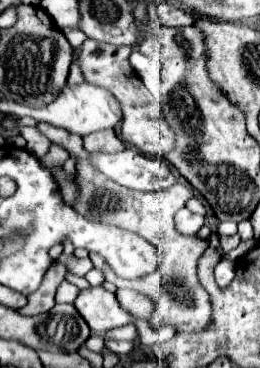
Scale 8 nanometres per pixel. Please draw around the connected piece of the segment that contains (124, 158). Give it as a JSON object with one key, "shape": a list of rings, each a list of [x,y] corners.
{"shape":[[[125,148],[117,154],[91,154],[91,162],[109,180],[121,186],[133,186],[135,190],[163,190],[175,184],[175,176],[165,160],[141,154],[133,148]]]}

